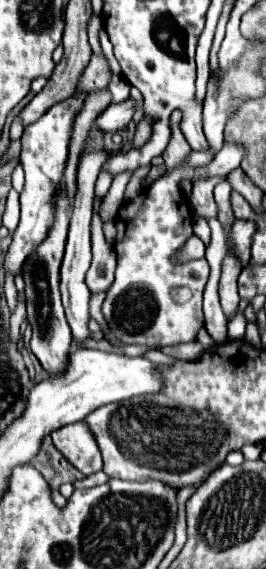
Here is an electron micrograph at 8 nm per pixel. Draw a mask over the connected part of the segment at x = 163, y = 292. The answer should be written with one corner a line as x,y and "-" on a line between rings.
172,112
172,138
168,148
162,152
166,162
166,172
150,188
146,188
138,198
126,202
116,218
116,280
106,292
102,304
102,314
110,330
124,344
146,344
152,348
164,348
172,344
192,342
198,330
204,326
202,316
202,292
208,280
208,262
186,260
178,262
176,254
184,248
192,232
192,212
186,204
188,198
180,190
182,180
198,180
210,176
226,176
240,166
246,150
242,144
224,144
216,158
206,166
190,166
188,156
192,152
190,144
180,130
182,112

